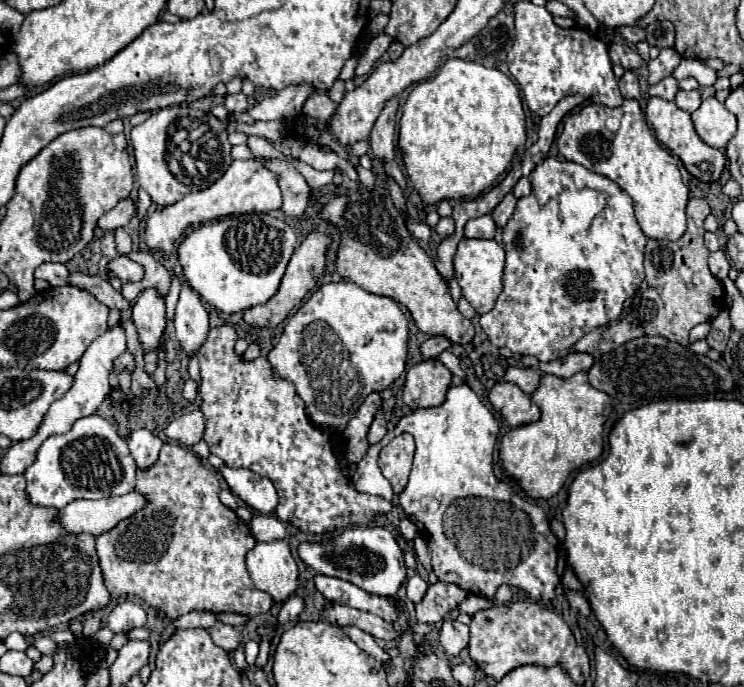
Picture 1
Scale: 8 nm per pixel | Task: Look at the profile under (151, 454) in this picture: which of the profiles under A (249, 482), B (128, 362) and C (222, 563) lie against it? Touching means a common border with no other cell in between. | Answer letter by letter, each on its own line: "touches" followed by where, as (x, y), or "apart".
A: apart
B: apart
C: touches (155, 462)

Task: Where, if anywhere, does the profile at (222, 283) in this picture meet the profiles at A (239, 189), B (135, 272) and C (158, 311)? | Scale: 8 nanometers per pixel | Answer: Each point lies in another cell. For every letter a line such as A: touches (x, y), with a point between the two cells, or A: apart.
A: touches (220, 219)
B: apart
C: apart

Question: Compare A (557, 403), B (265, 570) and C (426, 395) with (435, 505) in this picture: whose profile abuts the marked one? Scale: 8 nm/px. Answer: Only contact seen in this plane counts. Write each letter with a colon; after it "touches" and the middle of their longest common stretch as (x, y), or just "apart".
A: touches (528, 497)
B: apart
C: touches (439, 404)

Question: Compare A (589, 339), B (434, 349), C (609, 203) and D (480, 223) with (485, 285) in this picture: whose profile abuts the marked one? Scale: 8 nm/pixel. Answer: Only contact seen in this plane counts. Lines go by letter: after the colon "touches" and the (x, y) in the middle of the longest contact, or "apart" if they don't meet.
A: apart
B: apart
C: touches (502, 280)
D: touches (479, 238)

